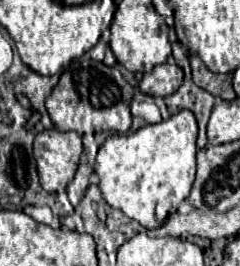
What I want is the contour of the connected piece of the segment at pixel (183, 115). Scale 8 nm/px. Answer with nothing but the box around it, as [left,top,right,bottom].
[95,111,197,229]

